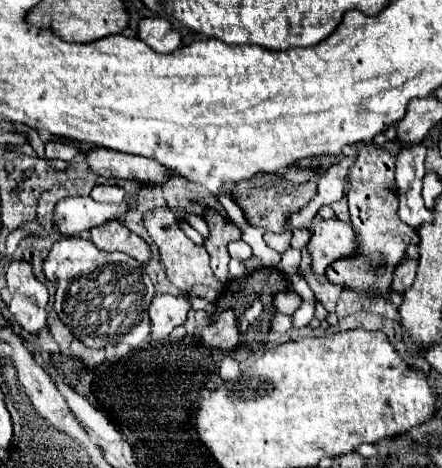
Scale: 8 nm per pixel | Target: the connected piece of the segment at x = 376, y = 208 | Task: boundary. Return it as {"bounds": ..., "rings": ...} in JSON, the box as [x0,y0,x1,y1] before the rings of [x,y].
{"bounds":[327,145,419,297],"rings":[[[367,145],[359,149],[359,155],[349,169],[349,213],[351,223],[357,229],[357,255],[349,259],[339,259],[327,269],[327,277],[333,283],[339,283],[359,295],[371,297],[381,295],[391,289],[393,271],[405,257],[405,249],[409,243],[419,243],[419,235],[403,225],[397,217],[397,197],[389,187],[393,185],[395,173],[395,157],[389,155],[387,149],[379,145]]]}

